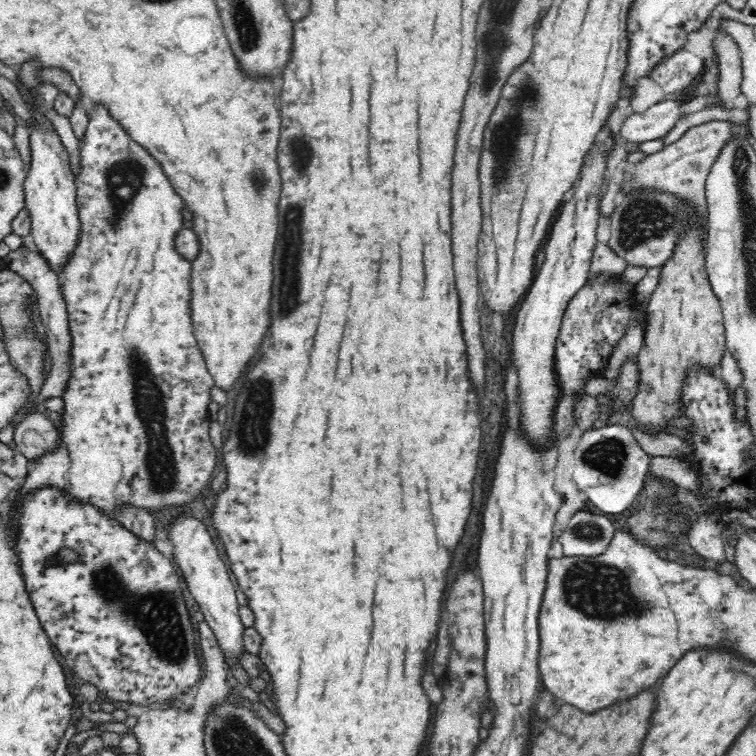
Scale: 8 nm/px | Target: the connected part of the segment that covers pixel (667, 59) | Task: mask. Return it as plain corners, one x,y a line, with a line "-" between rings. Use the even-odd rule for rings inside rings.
683,47
670,56
664,56
648,75
662,87
666,99
676,100
682,98
682,92
698,80
700,72
705,69
704,64
703,59

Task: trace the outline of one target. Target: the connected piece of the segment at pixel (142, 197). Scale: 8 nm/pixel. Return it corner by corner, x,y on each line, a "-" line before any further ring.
100,105
91,106
93,111
88,111
89,123
84,140
81,142
82,171
75,178
82,228
76,252
72,254
70,262
60,274
61,291
67,304
70,334
72,335
71,379
63,396
66,409
63,414
64,427
61,430
59,447
48,453
48,456
42,456
38,462
35,462
34,470
27,473
27,476
21,481
20,487
23,492
30,492
30,490
36,490
46,484
56,486
80,502
89,502
97,506
108,516
113,516
114,508
120,504
123,506
135,504
150,512
158,512
166,506
190,504
192,500
198,498
200,490
212,480
212,472
214,472
214,468
217,468
218,454
216,452
218,449
213,445
209,435
211,418
208,414
208,404
211,401
210,388
215,380
208,370
206,359
203,357
196,335
193,333
190,288
192,265
174,249
174,239
172,239
176,236
176,232
183,228
182,208
185,206
184,202
174,191
170,181
162,172
160,164
150,154
146,154
148,151
140,148
138,143
130,139
120,123
106,109
102,109

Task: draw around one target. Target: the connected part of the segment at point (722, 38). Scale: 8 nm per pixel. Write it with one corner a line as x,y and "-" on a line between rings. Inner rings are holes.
716,31
713,50
717,55
719,72
718,94
721,107
734,108
736,96
740,96
742,82
742,63
737,42
726,31

